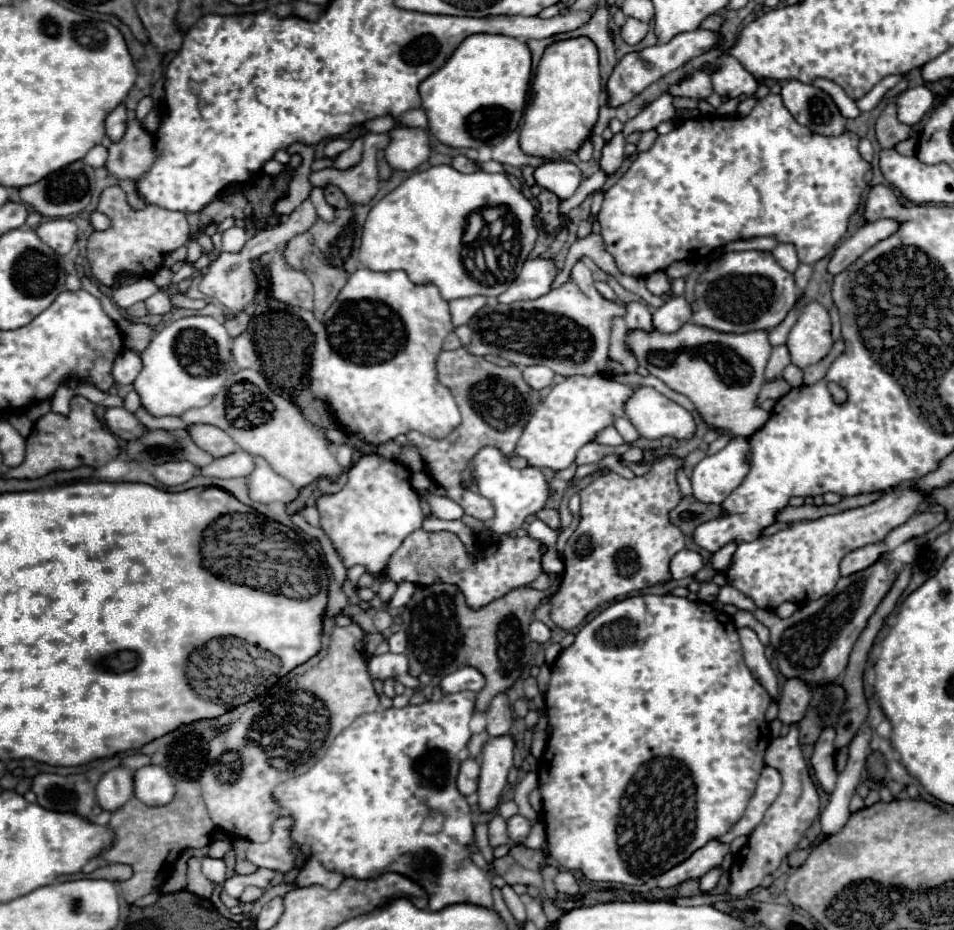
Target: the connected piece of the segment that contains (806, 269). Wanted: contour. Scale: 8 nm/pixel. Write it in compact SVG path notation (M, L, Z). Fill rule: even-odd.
M799 265L799 269L795 271L795 283L799 289L805 289L805 285L811 279L811 265Z

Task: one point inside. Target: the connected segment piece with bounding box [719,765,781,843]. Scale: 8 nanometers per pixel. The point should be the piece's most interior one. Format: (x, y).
(769, 783)

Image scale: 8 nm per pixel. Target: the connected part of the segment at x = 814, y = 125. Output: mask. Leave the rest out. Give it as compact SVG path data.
M791 79L783 83L781 97L789 113L813 133L841 135L845 131L845 119L825 91Z

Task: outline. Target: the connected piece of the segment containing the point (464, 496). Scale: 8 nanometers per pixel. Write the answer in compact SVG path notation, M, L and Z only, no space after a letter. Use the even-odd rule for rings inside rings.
M463 347L455 349L455 351L441 351L439 357L437 357L437 379L441 385L445 385L449 391L453 391L453 397L457 401L457 407L461 411L461 425L457 425L447 437L443 439L431 439L427 435L421 435L421 433L409 433L409 439L417 445L425 465L427 465L427 471L431 473L431 479L437 483L437 485L443 485L447 489L447 497L453 499L455 503L459 503L463 507L463 511L471 517L477 517L481 521L489 521L493 519L493 507L491 507L491 501L485 499L483 495L479 493L473 493L473 491L463 491L459 481L461 481L461 471L467 467L467 463L477 455L477 451L485 445L493 445L497 449L501 449L503 457L509 459L509 463L513 467L525 467L527 461L519 455L513 455L513 449L529 421L529 417L533 415L533 409L537 407L539 403L539 393L535 389L529 389L529 385L525 385L523 377L521 377L521 369L517 365L509 365L509 367L499 367L499 365L493 365L493 363L487 363L485 359L479 359L479 357L473 357L469 355Z

